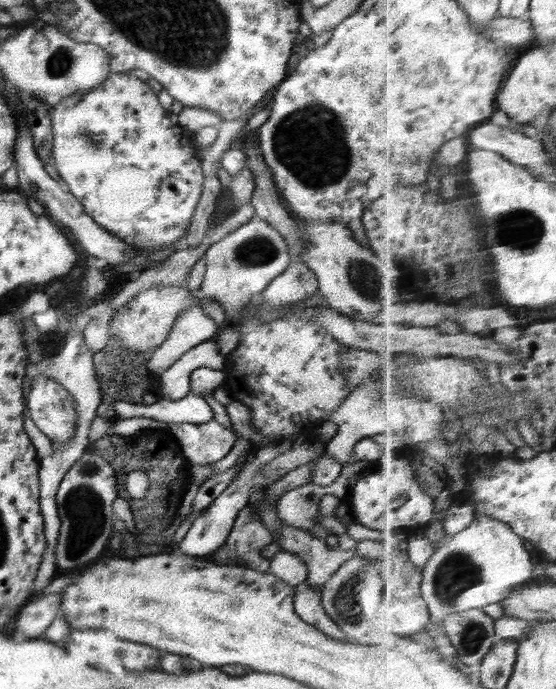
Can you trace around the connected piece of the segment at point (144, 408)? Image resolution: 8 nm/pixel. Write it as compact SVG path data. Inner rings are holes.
M191 392L178 400L164 400L164 398L150 405L134 405L116 400L112 408L118 412L123 421L127 418L153 418L156 420L180 423L190 422L200 424L214 419L212 407L200 396Z

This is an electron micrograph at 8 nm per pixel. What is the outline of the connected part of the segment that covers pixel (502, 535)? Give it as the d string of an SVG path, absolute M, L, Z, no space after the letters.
M490 515L474 518L472 525L468 528L445 537L438 546L438 551L424 569L424 598L430 605L432 622L442 625L442 622L454 613L484 608L484 606L496 604L496 602L502 603L518 586L534 577L532 554L526 548L524 539L512 528L510 523L496 519L496 517L492 518Z

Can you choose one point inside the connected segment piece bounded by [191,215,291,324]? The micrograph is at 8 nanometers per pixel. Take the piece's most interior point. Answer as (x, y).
(241, 265)

